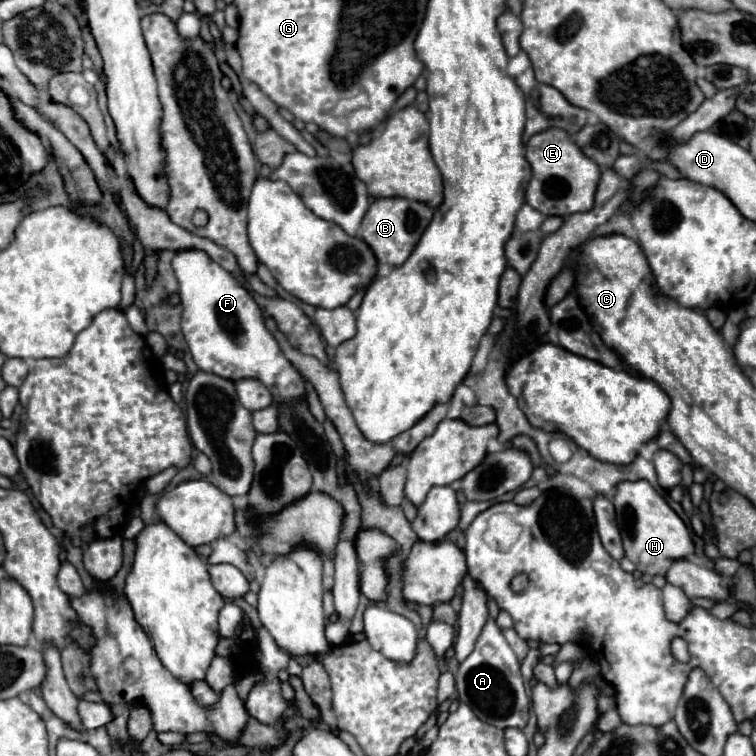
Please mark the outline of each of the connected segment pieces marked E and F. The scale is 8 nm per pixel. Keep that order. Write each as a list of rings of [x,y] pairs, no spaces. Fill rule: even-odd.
[[[548,128],[534,134],[526,144],[526,160],[532,166],[532,180],[526,188],[526,202],[544,216],[570,216],[594,206],[594,192],[600,180],[600,166],[590,162],[576,142],[562,128]]]
[[[200,250],[178,252],[172,260],[172,268],[180,282],[179,295],[184,306],[182,334],[200,370],[232,382],[240,378],[258,378],[270,388],[272,396],[282,398],[282,402],[286,402],[286,398],[308,396],[304,378],[282,356],[278,342],[266,330],[260,306],[230,272],[212,262],[208,254]]]

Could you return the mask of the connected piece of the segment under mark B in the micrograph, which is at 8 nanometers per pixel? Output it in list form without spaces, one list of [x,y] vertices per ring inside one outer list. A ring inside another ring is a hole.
[[[378,198],[370,204],[370,208],[362,220],[358,236],[372,248],[372,252],[380,264],[400,266],[412,254],[416,242],[420,240],[422,232],[426,230],[428,222],[432,220],[432,216],[434,216],[434,210],[422,202],[414,202],[414,200],[406,200],[406,198]]]

